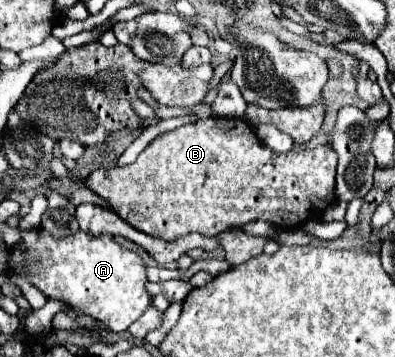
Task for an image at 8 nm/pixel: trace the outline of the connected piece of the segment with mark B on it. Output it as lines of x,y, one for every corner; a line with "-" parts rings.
210,117
158,135
128,167
92,171
86,179
86,187
104,197
112,209
138,231
164,241
174,241
188,233
214,237
226,229
244,227
256,219
264,219
286,229
300,227
304,221
320,215
324,207
336,201
336,163
336,153
326,145
318,145
312,151
288,151
278,155
256,137
254,129
246,121

